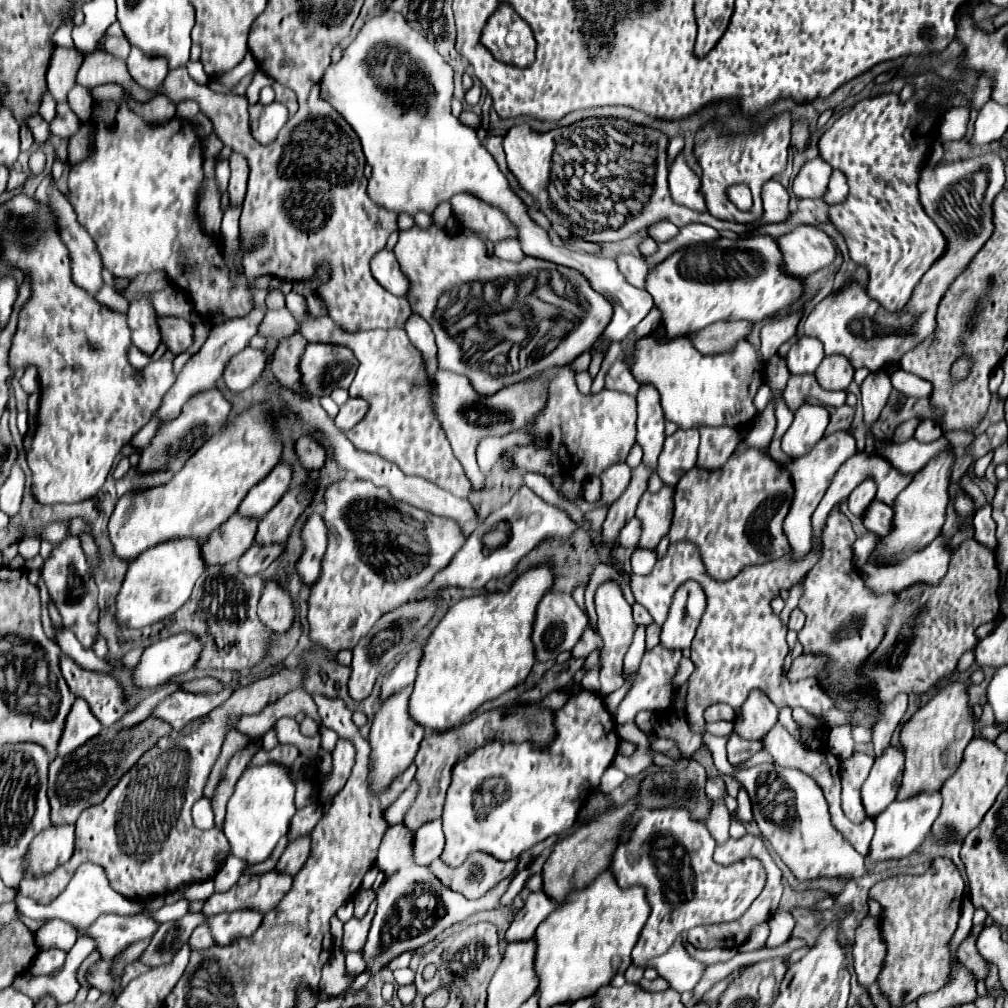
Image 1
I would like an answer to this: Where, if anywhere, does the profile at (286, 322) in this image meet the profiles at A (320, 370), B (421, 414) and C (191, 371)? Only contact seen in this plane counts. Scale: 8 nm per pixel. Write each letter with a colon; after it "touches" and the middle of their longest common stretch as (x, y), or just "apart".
A: apart
B: touches (293, 317)
C: touches (260, 323)

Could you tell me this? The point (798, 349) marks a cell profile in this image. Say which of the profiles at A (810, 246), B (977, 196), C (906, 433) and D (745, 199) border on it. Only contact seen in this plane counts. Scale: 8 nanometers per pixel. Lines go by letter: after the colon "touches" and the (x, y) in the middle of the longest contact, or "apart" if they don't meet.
A: apart
B: touches (818, 340)
C: apart
D: apart

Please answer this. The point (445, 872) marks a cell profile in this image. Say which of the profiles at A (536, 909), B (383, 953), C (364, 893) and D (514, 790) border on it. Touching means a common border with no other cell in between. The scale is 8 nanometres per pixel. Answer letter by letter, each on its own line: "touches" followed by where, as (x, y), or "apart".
A: apart
B: touches (464, 895)
C: apart
D: touches (476, 853)

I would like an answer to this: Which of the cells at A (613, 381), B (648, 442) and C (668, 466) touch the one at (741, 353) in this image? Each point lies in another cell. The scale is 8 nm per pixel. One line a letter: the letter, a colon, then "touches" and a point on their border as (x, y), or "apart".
A: touches (630, 372)
B: touches (659, 397)
C: touches (688, 428)

